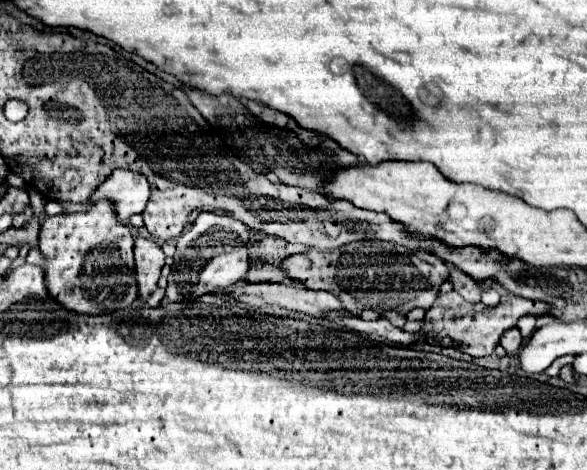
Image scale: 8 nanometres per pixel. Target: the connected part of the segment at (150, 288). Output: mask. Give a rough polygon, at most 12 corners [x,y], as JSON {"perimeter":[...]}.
{"perimeter":[[136,238],[138,302],[156,290],[164,252],[150,238]]}

